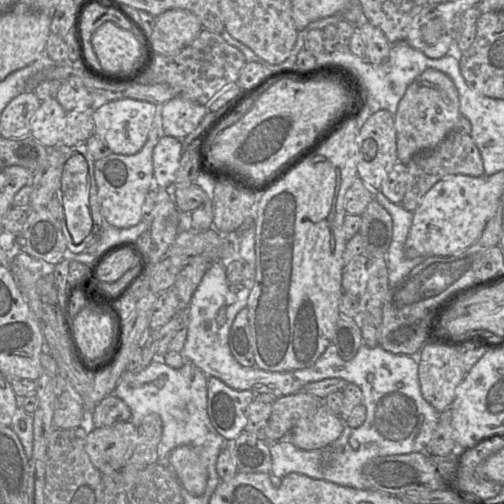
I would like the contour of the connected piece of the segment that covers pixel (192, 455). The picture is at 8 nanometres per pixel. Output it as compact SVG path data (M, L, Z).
M179 446L173 449L167 458L167 463L181 485L193 496L204 494L208 480L207 468L201 461L200 449Z

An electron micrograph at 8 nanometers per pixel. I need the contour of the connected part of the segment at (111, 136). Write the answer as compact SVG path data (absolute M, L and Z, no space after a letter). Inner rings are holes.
M130 98L98 102L93 113L94 133L104 141L112 153L134 155L147 141L156 111L155 104Z

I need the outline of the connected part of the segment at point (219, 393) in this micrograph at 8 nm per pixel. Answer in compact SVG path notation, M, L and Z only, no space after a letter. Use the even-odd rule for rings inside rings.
M215 377L207 379L207 414L212 426L227 441L234 441L247 424L246 409L254 399L251 391L237 391Z

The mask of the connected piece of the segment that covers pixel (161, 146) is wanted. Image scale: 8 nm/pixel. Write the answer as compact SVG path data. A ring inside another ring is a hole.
M163 135L153 150L153 176L156 187L166 189L176 179L183 152L183 141Z

